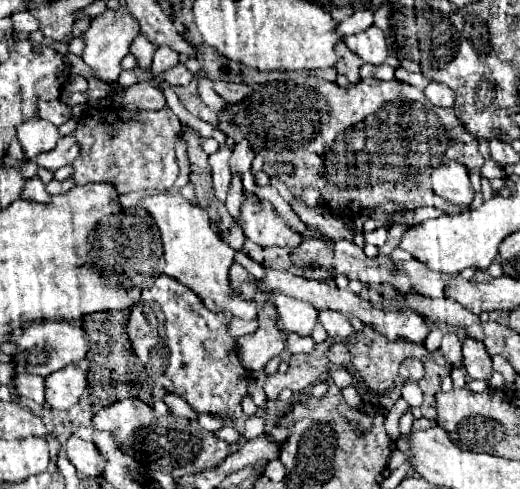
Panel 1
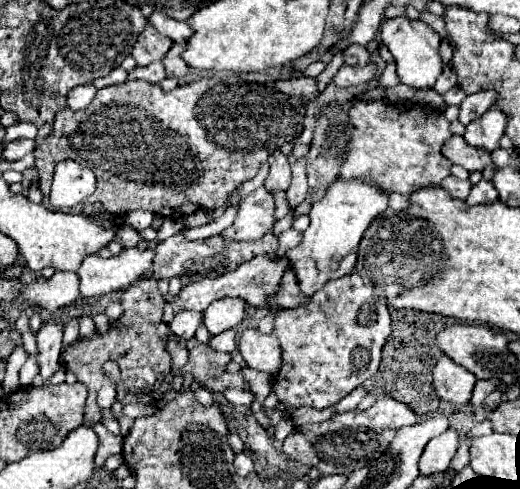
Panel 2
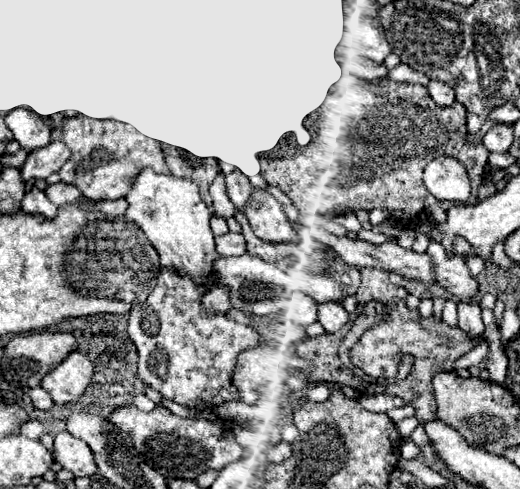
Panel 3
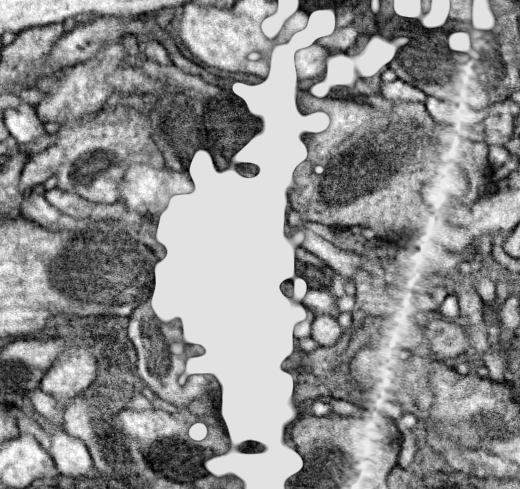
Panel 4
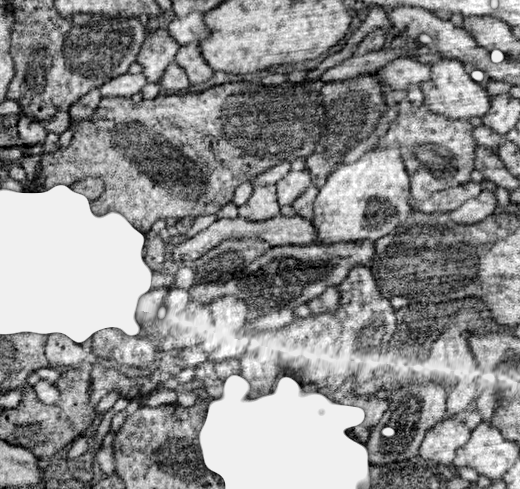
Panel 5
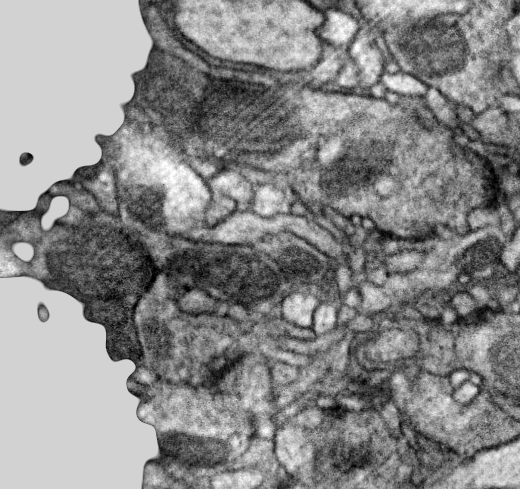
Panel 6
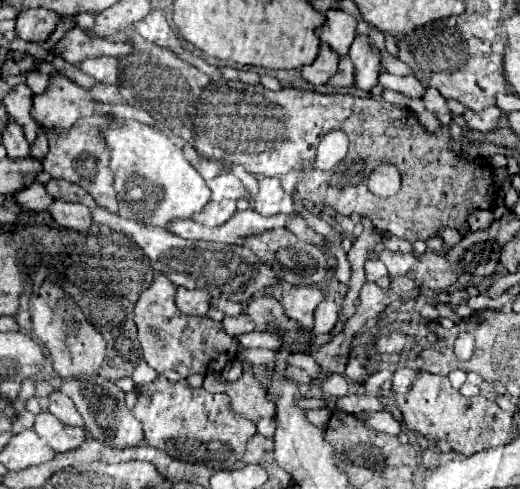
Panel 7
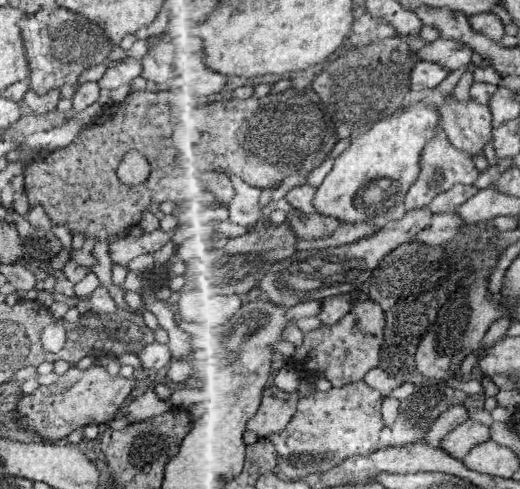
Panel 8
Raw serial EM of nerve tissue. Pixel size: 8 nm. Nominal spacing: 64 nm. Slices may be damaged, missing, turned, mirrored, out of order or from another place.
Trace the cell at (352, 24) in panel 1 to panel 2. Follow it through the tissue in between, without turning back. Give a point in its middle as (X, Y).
(165, 26)

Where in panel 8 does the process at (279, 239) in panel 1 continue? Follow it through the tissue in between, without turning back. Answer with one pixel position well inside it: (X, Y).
(244, 210)

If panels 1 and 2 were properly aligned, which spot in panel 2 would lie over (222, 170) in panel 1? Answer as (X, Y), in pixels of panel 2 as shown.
(297, 170)

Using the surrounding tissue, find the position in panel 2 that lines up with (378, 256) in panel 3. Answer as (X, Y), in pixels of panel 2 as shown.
(143, 262)

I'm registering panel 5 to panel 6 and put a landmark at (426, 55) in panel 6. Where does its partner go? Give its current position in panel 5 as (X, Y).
(101, 56)

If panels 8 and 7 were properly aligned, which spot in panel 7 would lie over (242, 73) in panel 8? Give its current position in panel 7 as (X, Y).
(278, 64)

